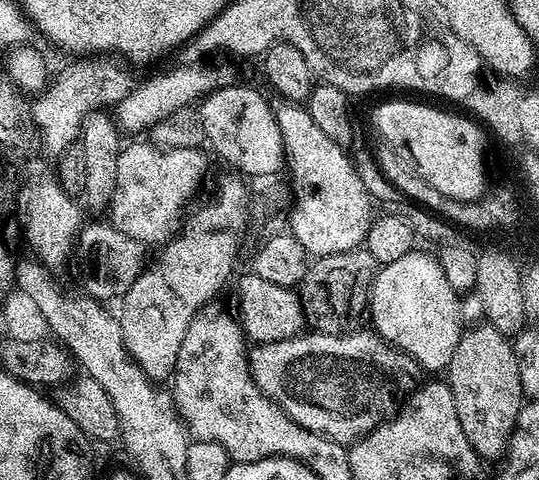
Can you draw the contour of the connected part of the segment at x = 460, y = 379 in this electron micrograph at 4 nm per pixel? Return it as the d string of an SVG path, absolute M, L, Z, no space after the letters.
M488 324L466 329L449 361L447 381L455 398L455 412L463 426L463 436L467 436L478 458L488 460L500 454L502 457L508 451L509 439L523 407L517 358L510 339Z

